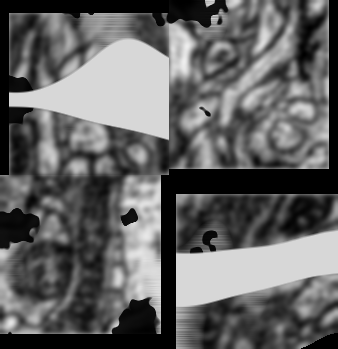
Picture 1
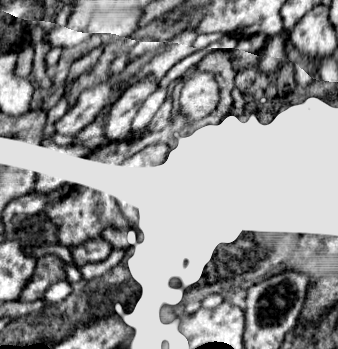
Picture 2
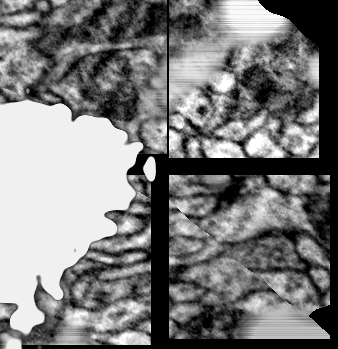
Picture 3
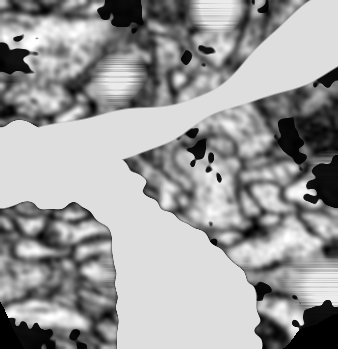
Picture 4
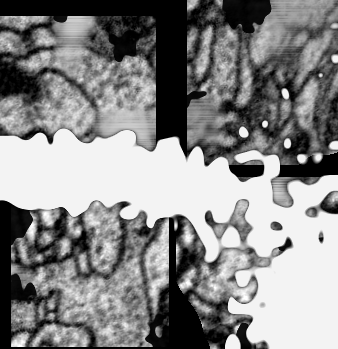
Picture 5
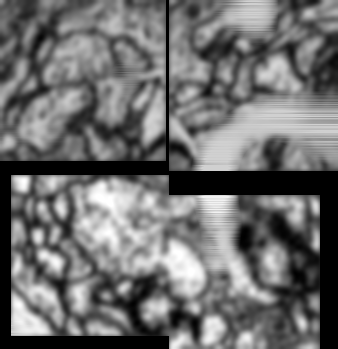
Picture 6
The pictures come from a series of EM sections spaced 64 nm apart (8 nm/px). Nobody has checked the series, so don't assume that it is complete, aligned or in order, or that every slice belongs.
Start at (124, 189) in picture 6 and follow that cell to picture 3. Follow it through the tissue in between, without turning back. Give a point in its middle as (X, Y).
(4, 58)

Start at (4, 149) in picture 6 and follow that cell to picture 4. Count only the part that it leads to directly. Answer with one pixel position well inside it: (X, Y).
(28, 248)

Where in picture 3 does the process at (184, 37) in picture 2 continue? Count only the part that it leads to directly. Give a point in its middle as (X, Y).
(183, 246)

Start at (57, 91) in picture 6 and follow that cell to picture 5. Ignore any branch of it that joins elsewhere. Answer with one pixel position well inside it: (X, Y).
(216, 93)

